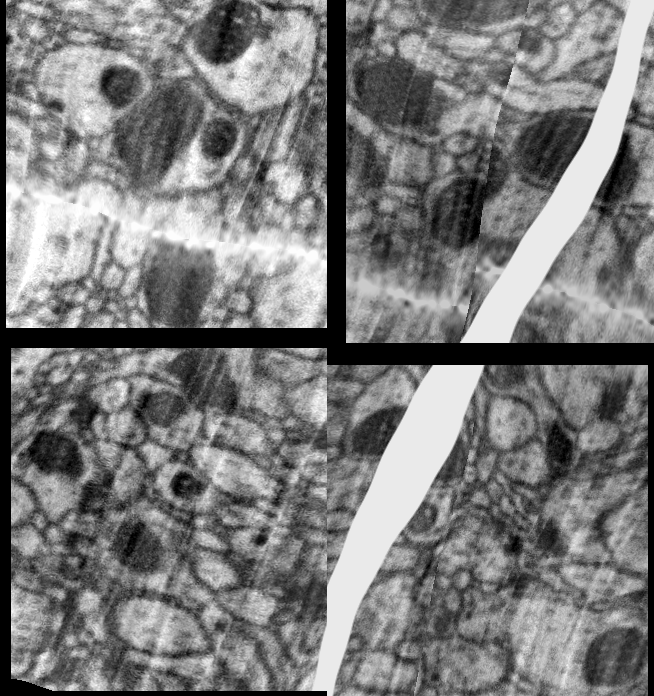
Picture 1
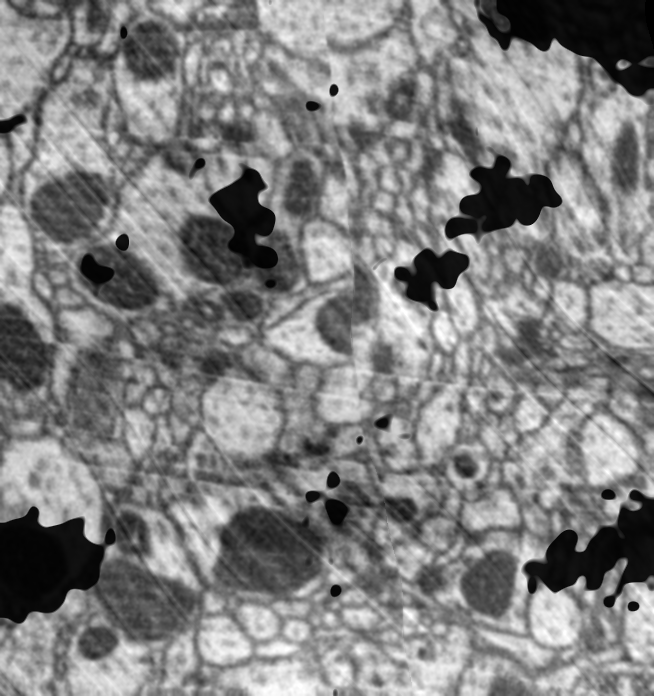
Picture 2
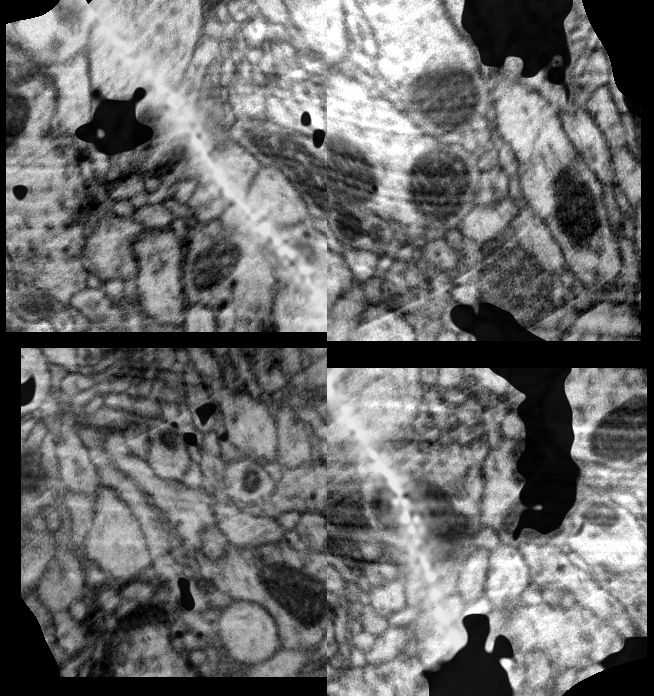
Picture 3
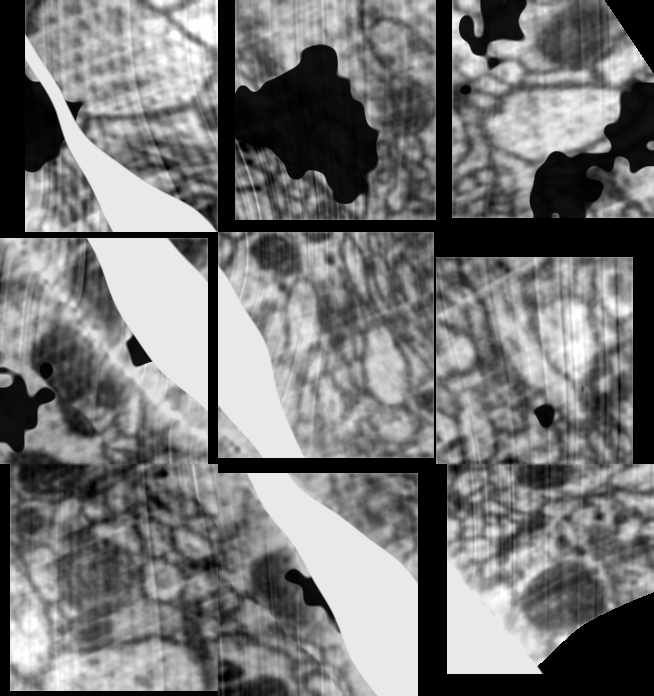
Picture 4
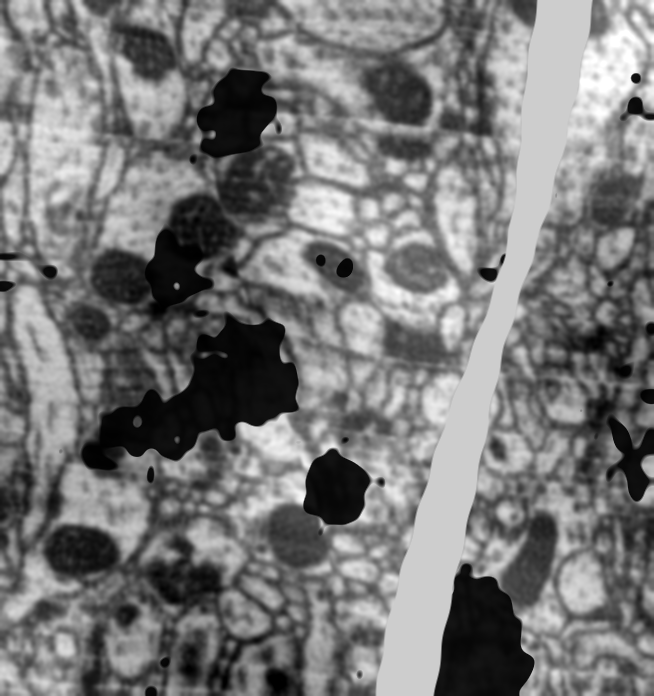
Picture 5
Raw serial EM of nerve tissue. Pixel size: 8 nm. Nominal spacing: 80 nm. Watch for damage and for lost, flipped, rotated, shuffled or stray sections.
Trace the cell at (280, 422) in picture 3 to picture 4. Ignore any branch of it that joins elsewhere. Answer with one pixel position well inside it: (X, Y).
(395, 425)

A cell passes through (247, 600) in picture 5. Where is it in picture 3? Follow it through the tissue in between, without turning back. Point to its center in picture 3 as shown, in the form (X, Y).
(507, 577)

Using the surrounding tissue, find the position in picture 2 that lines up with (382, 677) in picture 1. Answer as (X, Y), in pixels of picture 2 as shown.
(570, 308)

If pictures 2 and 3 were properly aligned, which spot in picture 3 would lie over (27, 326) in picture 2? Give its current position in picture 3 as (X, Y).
(549, 188)

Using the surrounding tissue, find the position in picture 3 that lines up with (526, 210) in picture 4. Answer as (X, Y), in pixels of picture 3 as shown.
(87, 426)

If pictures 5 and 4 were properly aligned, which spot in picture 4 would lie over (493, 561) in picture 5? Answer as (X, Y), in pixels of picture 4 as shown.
(507, 470)

